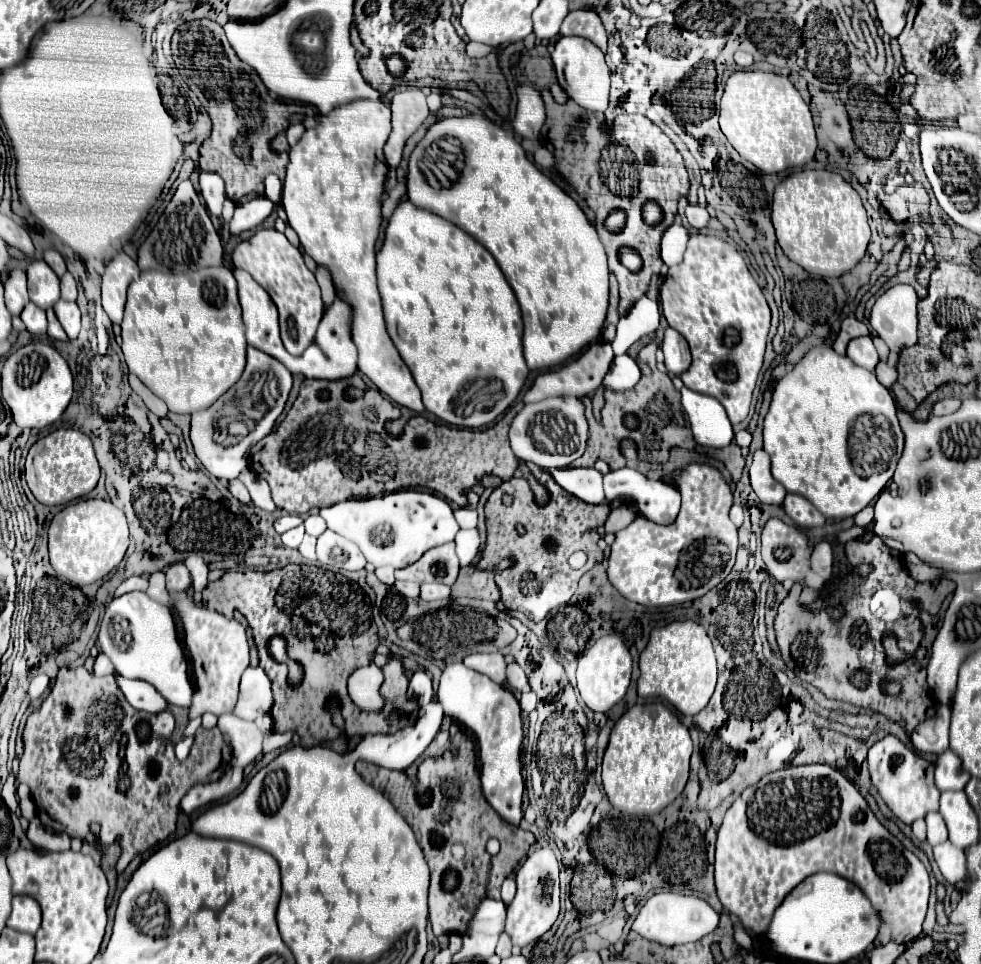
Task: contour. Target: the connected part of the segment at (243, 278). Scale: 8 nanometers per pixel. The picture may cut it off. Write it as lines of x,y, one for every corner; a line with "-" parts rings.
235,269
235,279
239,283
239,301
243,307
247,343
287,365
291,355
281,343
277,307
271,301
269,293
249,273
241,269

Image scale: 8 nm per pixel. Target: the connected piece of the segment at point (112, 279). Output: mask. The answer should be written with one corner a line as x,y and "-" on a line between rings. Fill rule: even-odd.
123,251
115,255
103,273
103,309
113,323
121,323
125,293
129,283
139,275
137,263

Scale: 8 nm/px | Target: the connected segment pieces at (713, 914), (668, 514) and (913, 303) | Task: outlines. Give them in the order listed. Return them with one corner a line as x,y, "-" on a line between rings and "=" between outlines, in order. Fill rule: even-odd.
657,893
639,911
637,919
633,921
633,931
649,941
657,941
663,945
681,945
689,941
698,941
703,935
710,934
717,927
719,920
720,914
707,901
699,897
=
623,467
623,469
617,469
617,471
609,471
605,477
603,477
603,483
605,483
605,497
609,501
613,499
631,499
635,501
639,513
643,517
647,517
649,521
653,523
659,523
659,525
669,525
675,521
677,513
679,513
679,503
681,503
681,495
679,491
671,485
671,483
665,483
665,481
655,481
655,479
649,479
647,475
639,473
637,469
629,469
629,467
=
895,285
875,301
869,323
891,351
917,343
917,301
911,285

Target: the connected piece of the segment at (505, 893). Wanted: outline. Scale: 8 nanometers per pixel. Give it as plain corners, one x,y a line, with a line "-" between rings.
513,875
503,881
501,897
503,897
503,903
505,903
505,905
509,905
509,903
513,901
513,897
515,897
515,877
513,877

